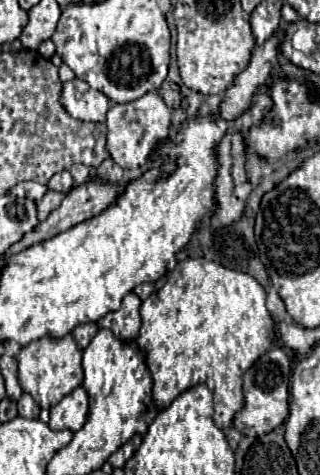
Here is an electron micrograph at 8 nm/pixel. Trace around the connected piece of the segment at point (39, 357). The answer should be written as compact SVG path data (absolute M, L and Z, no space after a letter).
M72 335L62 339L38 339L26 345L18 355L18 379L26 393L34 397L40 407L50 409L56 405L64 395L74 391L82 385L82 351L74 343Z

